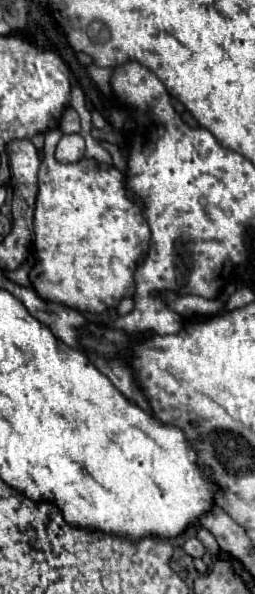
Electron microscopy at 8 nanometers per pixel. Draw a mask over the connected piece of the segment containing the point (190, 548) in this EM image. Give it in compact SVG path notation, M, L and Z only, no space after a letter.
M197 537L187 539L183 548L186 554L192 558L202 558L206 551L203 544L200 542L200 540L198 540Z

